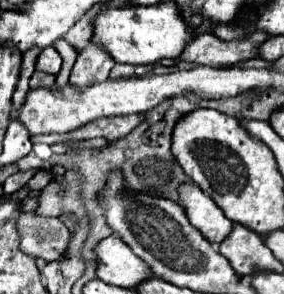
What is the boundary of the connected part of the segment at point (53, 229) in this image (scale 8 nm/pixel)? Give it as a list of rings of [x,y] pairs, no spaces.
[[[33,214],[19,216],[21,248],[33,258],[63,260],[69,248],[71,232],[59,218],[43,218]]]

